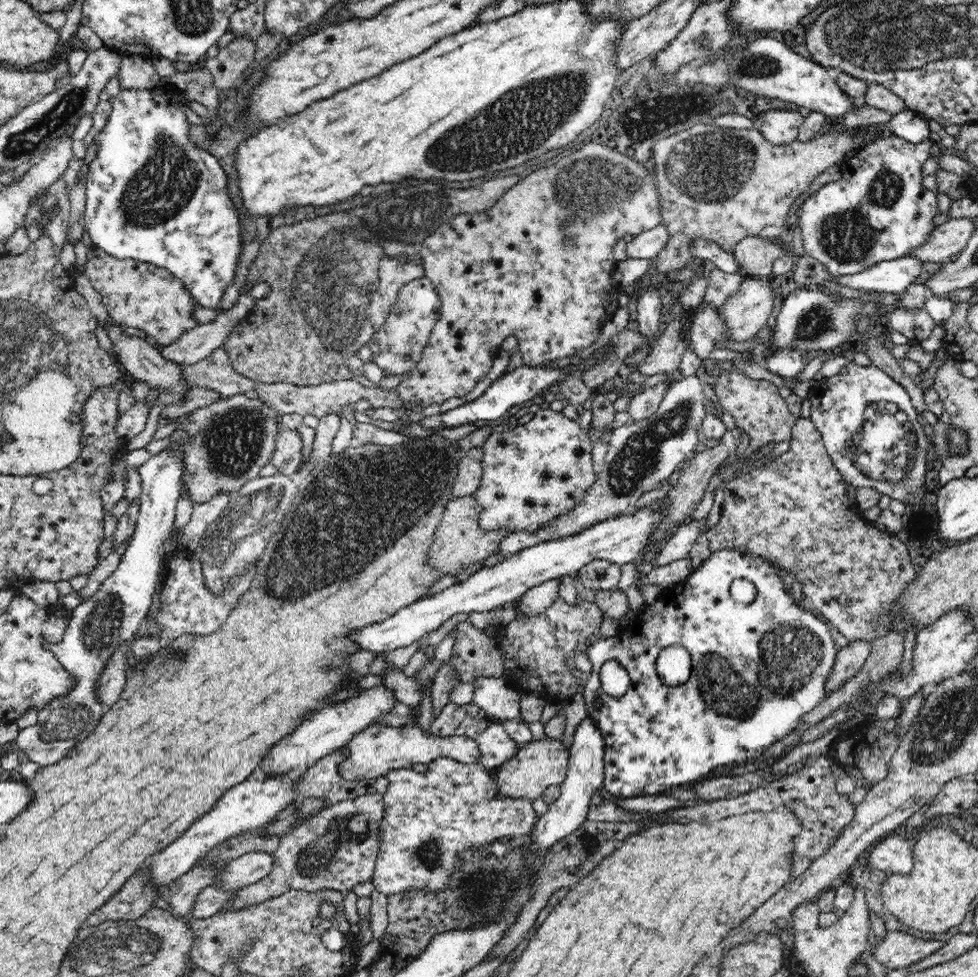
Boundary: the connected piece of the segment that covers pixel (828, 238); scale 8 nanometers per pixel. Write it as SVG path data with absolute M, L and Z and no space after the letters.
M876 133L870 142L866 142L854 155L840 164L841 178L838 181L824 185L816 194L810 195L800 208L797 220L800 223L800 230L802 230L804 254L820 260L828 268L832 277L839 277L864 272L864 270L869 269L879 262L906 257L911 250L926 244L932 231L938 226L935 224L934 219L942 213L940 207L938 207L938 193L929 190L922 183L924 177L922 166L924 166L924 162L926 162L928 156L934 151L936 151L936 147L933 146L930 140L914 144L896 135L888 134L881 136L881 133Z

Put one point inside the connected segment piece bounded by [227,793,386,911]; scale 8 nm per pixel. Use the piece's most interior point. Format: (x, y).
(337, 850)

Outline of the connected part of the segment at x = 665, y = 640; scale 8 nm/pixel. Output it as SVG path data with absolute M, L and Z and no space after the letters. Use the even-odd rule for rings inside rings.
M719 550L708 555L706 560L700 562L700 566L696 566L692 571L691 576L688 576L684 581L675 583L672 586L665 586L662 591L651 604L645 605L642 609L642 614L633 618L628 626L619 628L617 633L611 637L601 637L588 648L588 658L592 661L593 667L591 675L588 679L588 684L583 690L583 701L587 712L587 716L594 719L596 727L600 729L602 735L602 743L604 743L604 779L603 787L608 793L626 798L651 796L667 793L670 788L678 785L687 786L692 782L704 779L708 774L720 766L725 764L734 764L743 761L756 761L763 750L772 746L775 742L782 740L788 736L799 724L800 719L813 708L816 708L827 697L828 692L825 688L828 677L831 675L836 664L836 657L839 653L839 647L835 643L834 637L831 635L830 626L826 618L818 613L816 608L813 608L808 600L804 598L804 606L794 602L794 595L791 589L787 589L784 584L786 572L783 572L779 566L772 564L770 560L763 556L755 554L743 553L741 550ZM737 579L750 580L756 586L757 595L754 602L750 604L738 604L730 598L730 584ZM682 645L691 654L692 674L684 684L678 686L668 686L659 677L657 673L656 659L659 652L667 646ZM608 660L616 660L619 662L630 675L630 686L626 694L622 698L616 699L603 691L599 672L601 666ZM600 698L603 702L601 710L596 711L592 707L592 701Z

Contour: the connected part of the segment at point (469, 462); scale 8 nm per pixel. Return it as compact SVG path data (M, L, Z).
M474 448L468 451L459 464L459 471L455 485L452 487L452 494L455 497L463 497L473 495L480 486L483 468L484 449Z

